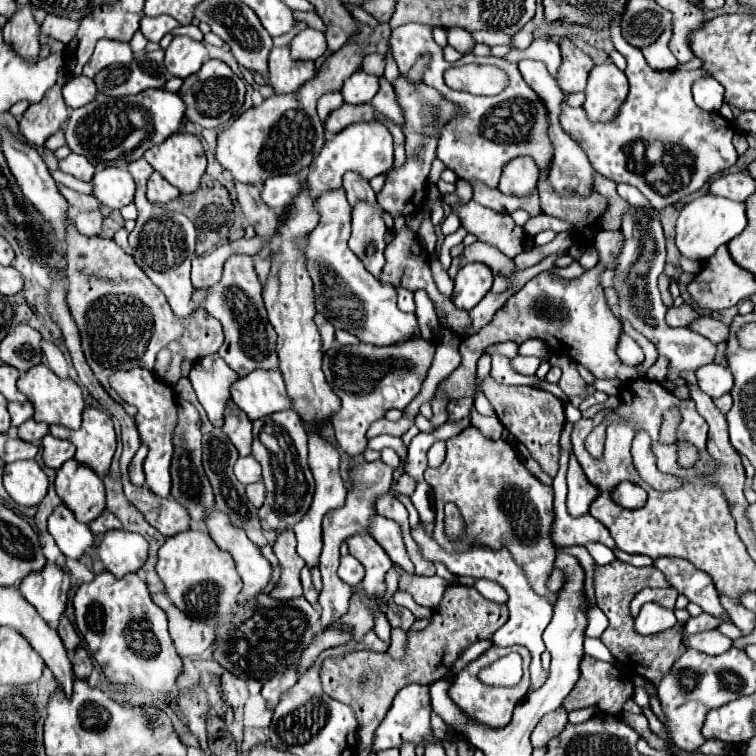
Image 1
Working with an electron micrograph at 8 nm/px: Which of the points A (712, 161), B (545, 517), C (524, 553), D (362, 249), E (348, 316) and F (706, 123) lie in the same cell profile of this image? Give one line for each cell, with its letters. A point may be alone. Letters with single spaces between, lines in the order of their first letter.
A F
B C
D
E

